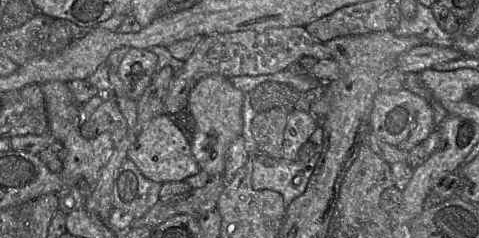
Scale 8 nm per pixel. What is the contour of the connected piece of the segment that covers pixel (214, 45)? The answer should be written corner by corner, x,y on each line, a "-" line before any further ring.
278,27
258,32
240,31
206,36
184,62
182,69
174,73
166,95
166,114
173,116
186,110
190,91
204,77
220,74
230,79
244,75
273,74
285,70
304,56
312,56
318,61
331,58
324,43
314,39
305,27

